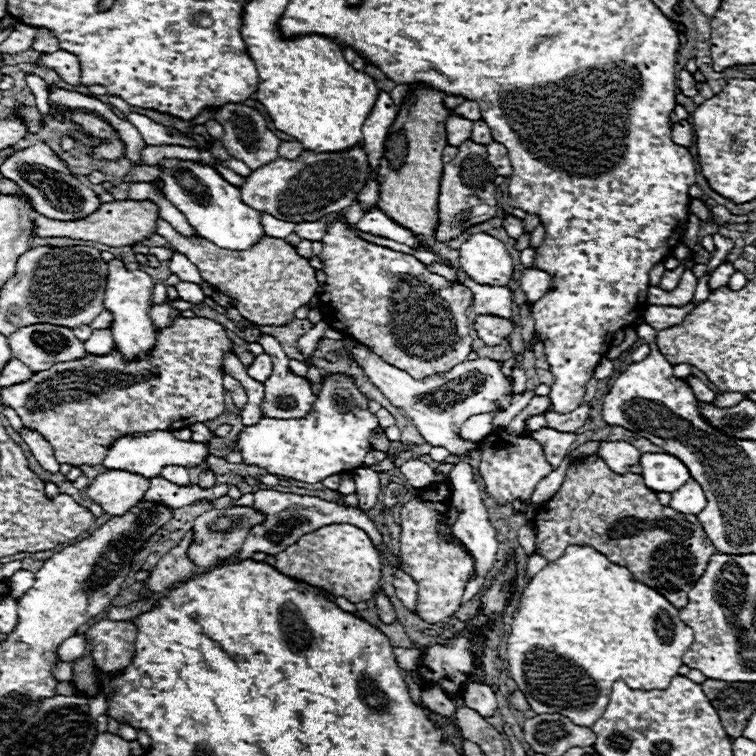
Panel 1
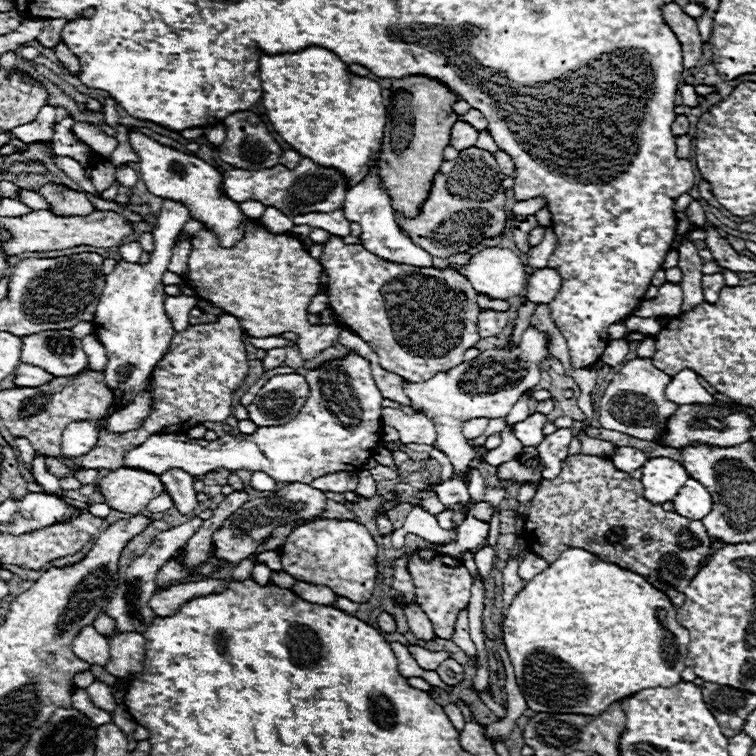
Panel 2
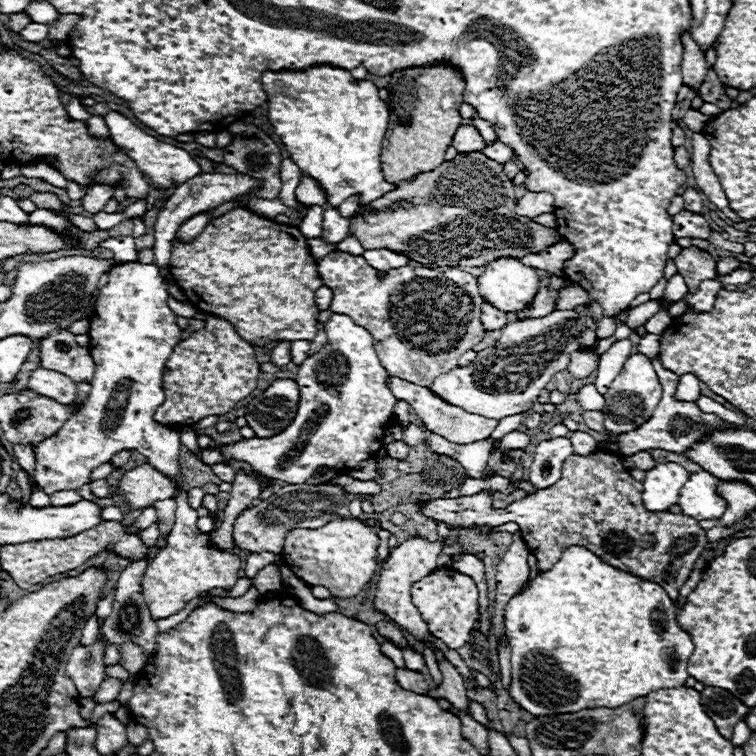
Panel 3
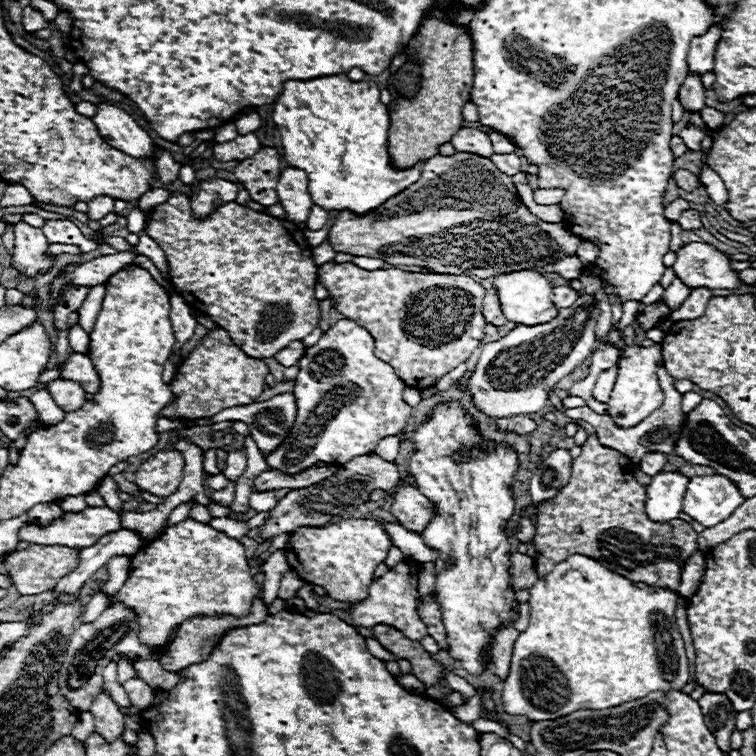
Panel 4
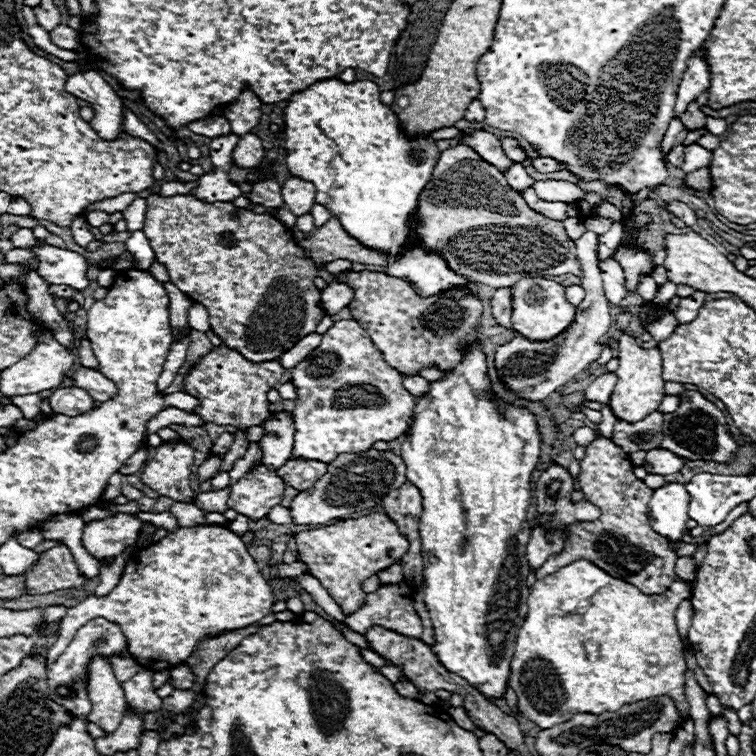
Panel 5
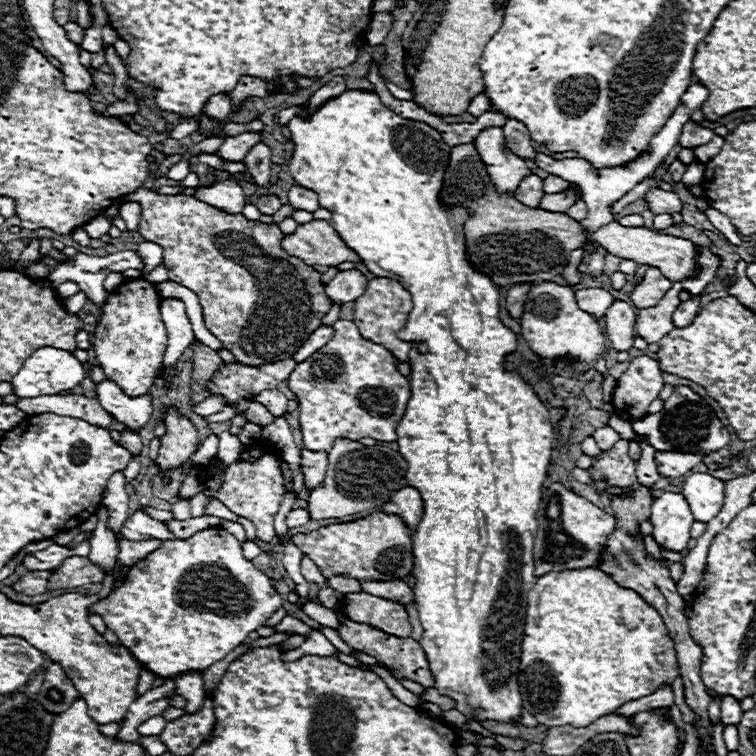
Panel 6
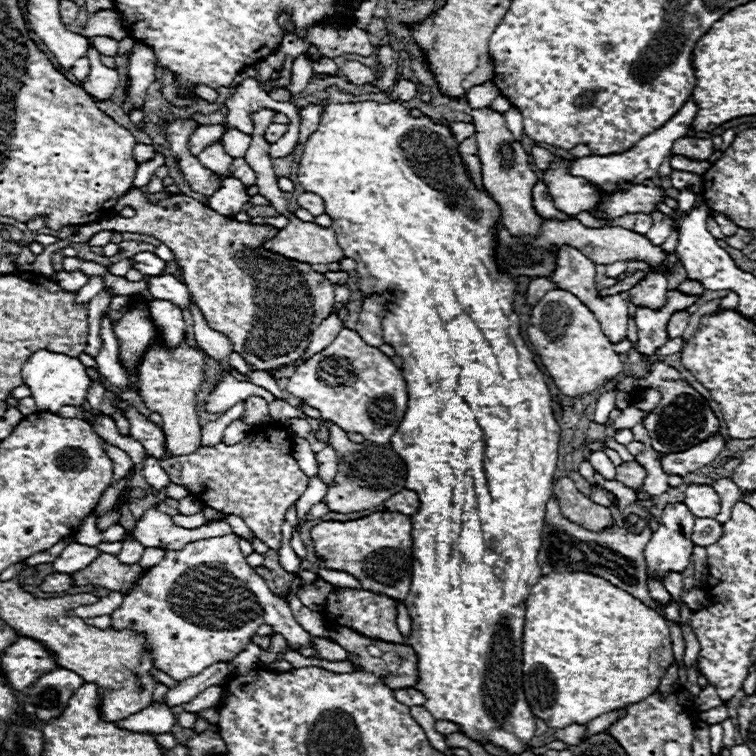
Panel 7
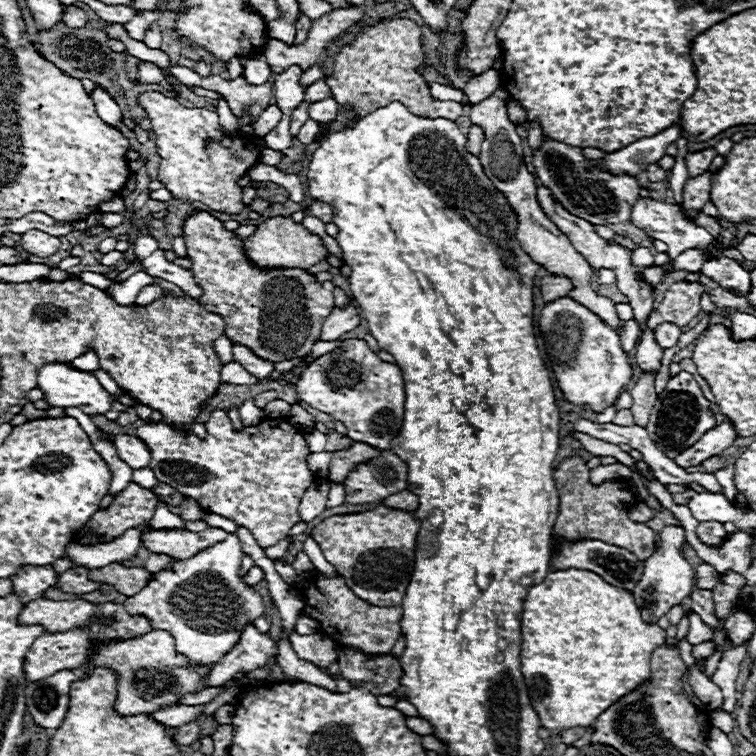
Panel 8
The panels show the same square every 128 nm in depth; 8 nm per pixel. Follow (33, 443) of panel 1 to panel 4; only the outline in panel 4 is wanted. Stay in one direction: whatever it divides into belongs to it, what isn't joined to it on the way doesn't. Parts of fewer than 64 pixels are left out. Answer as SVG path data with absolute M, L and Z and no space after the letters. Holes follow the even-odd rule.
M68 496L68 500L62 500L58 506L60 506L64 512L80 512L80 510L84 510L88 504L84 502L82 496Z

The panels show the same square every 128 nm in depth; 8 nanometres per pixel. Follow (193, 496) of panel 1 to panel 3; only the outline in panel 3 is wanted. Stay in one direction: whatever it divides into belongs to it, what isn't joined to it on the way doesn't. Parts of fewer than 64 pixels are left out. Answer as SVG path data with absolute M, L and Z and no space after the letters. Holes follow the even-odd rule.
M144 508L142 510L142 514L136 518L136 522L130 526L130 532L128 534L140 534L142 530L146 530L150 524L154 524L158 520L158 516L156 516L156 510L154 508Z

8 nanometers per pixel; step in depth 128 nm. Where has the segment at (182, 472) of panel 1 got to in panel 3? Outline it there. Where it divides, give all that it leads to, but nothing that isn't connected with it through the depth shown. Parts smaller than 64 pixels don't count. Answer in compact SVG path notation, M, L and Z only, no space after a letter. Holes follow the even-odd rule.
M198 174L190 180L186 180L184 184L180 184L174 194L170 196L170 200L166 202L166 206L162 208L158 220L156 220L156 226L154 226L154 240L156 240L156 246L154 246L154 256L156 256L156 264L158 266L168 266L168 258L170 258L170 246L172 246L172 240L174 240L174 234L178 232L180 224L184 220L188 220L188 216L194 216L196 212L206 212L206 210L212 210L236 196L242 196L242 194L250 194L250 188L258 186L256 180L252 180L250 176L244 176L244 174ZM120 263L110 270L108 284L100 290L88 330L88 350L96 366L92 390L82 400L82 408L72 414L56 434L32 446L36 458L32 478L48 496L90 484L92 470L110 462L112 456L122 450L136 450L144 454L156 470L176 480L180 478L180 432L156 424L152 418L166 398L162 388L166 360L182 340L176 314L168 308L166 300L166 282L158 274L156 264ZM182 492L176 500L176 520L172 532L166 538L166 546L160 548L160 554L148 562L148 568L142 576L140 590L144 594L144 602L150 610L152 620L168 618L180 612L192 598L208 594L214 588L230 590L240 578L238 572L242 568L240 556L230 550L220 550L210 544L210 536L196 528L198 514L186 502L186 492Z

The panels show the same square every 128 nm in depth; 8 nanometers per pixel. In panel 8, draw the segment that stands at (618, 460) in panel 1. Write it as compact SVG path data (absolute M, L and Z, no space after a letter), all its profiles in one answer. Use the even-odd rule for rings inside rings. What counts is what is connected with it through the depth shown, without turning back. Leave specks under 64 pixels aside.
M726 418L722 424L718 424L712 432L706 432L692 448L684 450L680 456L674 458L674 462L680 468L690 468L690 466L698 466L702 460L720 454L722 450L726 450L734 440L738 438L732 422Z

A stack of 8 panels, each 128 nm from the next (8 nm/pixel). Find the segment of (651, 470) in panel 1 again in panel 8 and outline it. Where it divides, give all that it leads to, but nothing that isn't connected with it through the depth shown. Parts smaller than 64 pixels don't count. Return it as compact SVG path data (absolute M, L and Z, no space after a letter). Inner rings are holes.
M680 524L666 526L660 532L658 552L644 562L644 574L638 580L636 588L632 590L632 596L634 596L636 606L640 610L640 616L648 624L658 624L658 620L662 616L666 616L672 606L682 604L682 600L692 594L692 588L694 588L694 570L684 560L684 556L680 554L682 542L684 542L684 528Z

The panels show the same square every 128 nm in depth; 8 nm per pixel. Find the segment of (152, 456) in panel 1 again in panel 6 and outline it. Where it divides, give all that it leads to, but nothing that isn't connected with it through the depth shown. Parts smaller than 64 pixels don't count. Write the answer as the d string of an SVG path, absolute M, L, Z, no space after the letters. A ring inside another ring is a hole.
M352 320L334 322L334 338L324 348L320 348L308 360L300 362L294 368L292 376L288 378L288 388L298 398L302 440L306 448L312 452L320 452L320 450L330 452L336 438L360 440L368 436L380 442L394 442L396 426L400 424L406 404L410 400L408 378L398 372L396 358L392 356L392 352L380 344L364 340Z

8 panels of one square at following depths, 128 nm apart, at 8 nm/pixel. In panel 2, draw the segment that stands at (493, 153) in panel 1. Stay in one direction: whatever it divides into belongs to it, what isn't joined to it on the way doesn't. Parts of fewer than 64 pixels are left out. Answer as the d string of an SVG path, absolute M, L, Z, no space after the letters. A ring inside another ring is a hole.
M496 152L496 162L498 162L498 168L502 174L512 174L516 168L514 168L514 162L512 158L506 154L506 152Z

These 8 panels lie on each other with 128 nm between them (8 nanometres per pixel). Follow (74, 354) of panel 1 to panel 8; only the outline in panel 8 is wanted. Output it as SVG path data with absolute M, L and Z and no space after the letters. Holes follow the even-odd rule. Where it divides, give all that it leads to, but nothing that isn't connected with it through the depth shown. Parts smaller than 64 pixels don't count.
M224 410L210 412L206 426L206 438L202 440L196 434L178 432L164 422L158 424L144 424L136 430L136 436L152 448L152 472L158 482L170 484L182 496L196 500L202 510L218 514L222 518L232 520L236 526L248 528L260 548L268 548L278 544L282 538L288 536L290 528L300 522L298 504L308 488L316 482L316 474L308 468L310 448L300 430L292 426L286 418L266 418L256 426L244 426L242 430L234 430L232 420Z

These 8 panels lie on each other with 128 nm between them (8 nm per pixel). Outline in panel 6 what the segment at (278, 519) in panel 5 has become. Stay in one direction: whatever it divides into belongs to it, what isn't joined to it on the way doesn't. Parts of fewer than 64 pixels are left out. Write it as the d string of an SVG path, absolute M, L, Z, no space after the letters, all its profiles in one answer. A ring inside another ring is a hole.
M296 508L296 510L292 510L292 512L286 516L288 528L298 528L298 526L304 526L306 522L310 522L310 512L308 512L308 508Z

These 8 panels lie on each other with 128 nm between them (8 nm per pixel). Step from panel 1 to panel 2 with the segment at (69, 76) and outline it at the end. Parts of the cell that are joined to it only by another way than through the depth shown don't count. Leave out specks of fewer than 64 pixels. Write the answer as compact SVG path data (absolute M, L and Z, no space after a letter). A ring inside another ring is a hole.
M60 42L60 44L54 48L54 52L56 52L58 60L62 62L62 66L64 66L70 74L78 76L78 72L80 72L80 62L78 62L78 58L70 52L70 48L68 48L64 42Z

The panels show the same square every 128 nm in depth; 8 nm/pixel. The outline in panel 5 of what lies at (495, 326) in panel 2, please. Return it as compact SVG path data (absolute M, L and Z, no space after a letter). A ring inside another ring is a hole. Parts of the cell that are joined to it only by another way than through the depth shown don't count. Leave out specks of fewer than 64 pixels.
M498 288L492 296L492 316L498 324L510 328L512 326L512 290Z

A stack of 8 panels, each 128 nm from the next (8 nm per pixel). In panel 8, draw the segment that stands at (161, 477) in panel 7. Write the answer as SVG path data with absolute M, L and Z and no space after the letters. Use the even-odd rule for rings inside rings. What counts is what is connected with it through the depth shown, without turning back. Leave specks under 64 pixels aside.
M144 468L144 470L134 470L132 472L132 480L144 488L154 488L158 484L154 472L150 468ZM160 502L158 508L156 508L156 516L152 518L152 524L150 526L156 528L156 530L162 530L162 528L164 530L174 530L174 528L184 530L186 528L186 522L180 516L172 514L164 502Z

